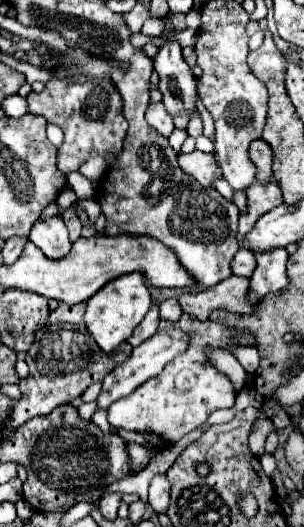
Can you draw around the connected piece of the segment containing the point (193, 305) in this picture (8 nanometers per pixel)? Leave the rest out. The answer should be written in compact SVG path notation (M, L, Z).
M229 276L217 286L199 292L181 294L179 304L183 312L199 320L207 320L209 314L217 308L225 308L229 312L239 312L239 314L251 314L255 310L255 302L249 302L247 294L249 294L249 278Z

